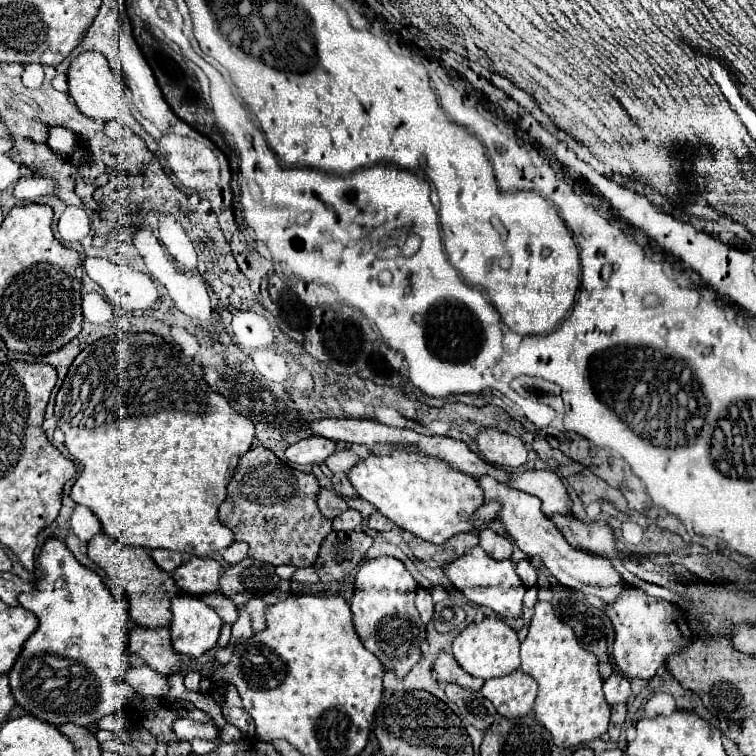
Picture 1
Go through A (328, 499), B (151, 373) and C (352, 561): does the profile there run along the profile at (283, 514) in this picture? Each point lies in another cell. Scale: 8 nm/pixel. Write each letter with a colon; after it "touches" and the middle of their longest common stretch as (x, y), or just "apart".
A: touches (319, 507)
B: touches (226, 494)
C: touches (320, 546)

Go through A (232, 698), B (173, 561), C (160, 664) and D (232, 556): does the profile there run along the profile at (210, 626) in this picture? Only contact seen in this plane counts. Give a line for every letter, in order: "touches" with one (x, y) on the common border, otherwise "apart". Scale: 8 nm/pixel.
A: apart
B: apart
C: touches (171, 641)
D: apart

